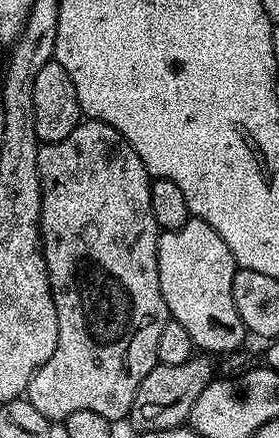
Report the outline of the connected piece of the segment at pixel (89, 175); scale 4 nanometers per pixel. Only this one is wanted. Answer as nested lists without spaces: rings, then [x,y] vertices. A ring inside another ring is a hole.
[[[89,118],[68,138],[39,147],[38,173],[42,183],[42,257],[56,306],[58,348],[30,380],[28,399],[52,422],[64,422],[76,410],[96,410],[108,421],[125,421],[137,388],[158,363],[156,345],[170,319],[164,294],[160,294],[160,229],[152,214],[152,177],[134,147],[115,128]]]

